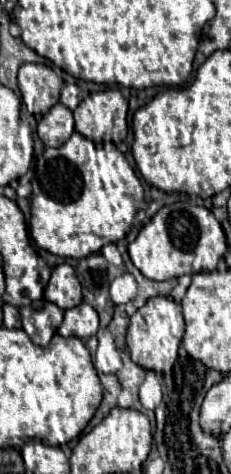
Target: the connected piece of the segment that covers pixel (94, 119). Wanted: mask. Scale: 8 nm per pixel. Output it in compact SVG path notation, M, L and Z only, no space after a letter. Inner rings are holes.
M107 88L89 94L73 114L75 114L75 130L93 142L109 140L119 144L127 136L127 100L121 96L117 88Z

